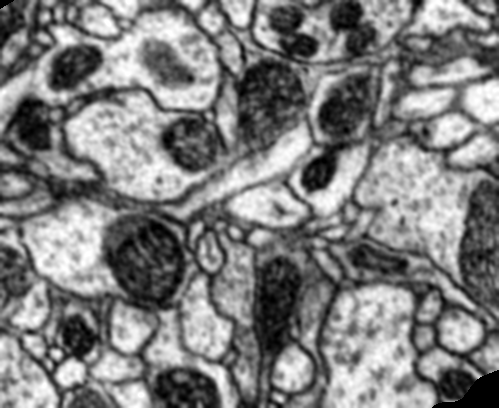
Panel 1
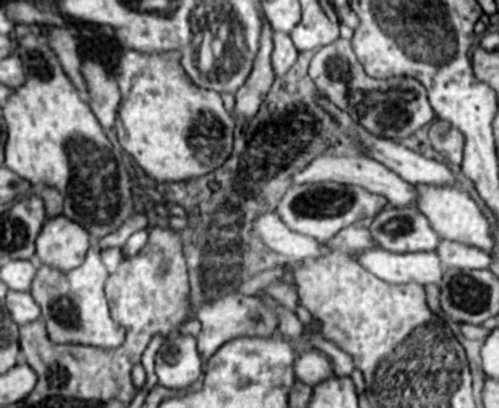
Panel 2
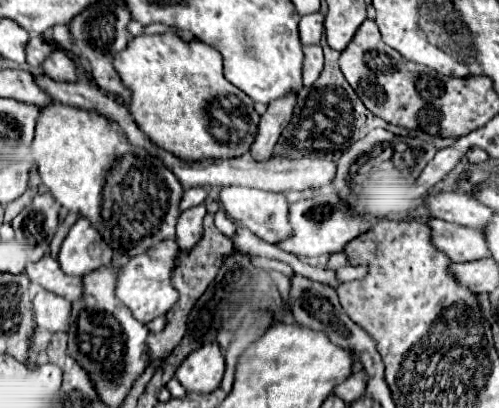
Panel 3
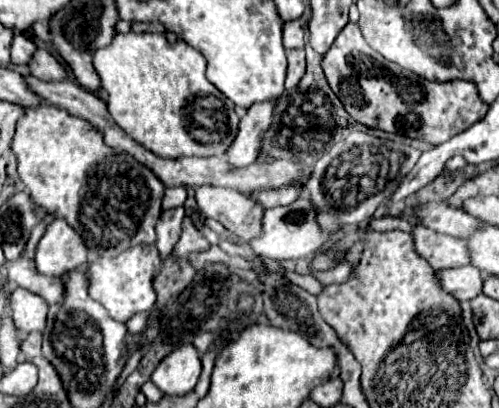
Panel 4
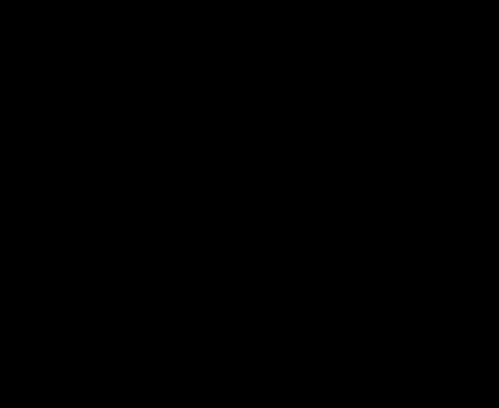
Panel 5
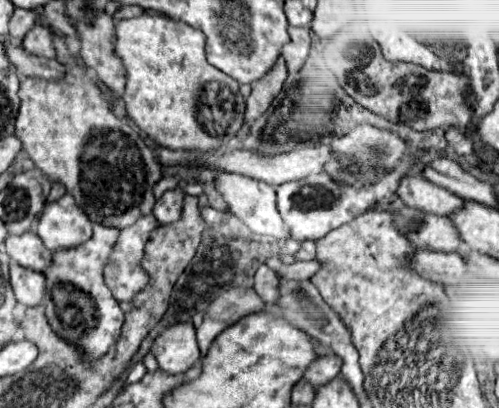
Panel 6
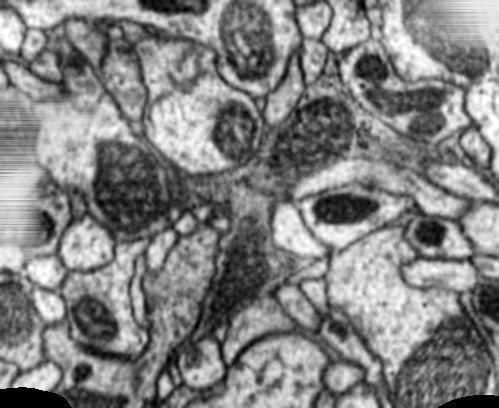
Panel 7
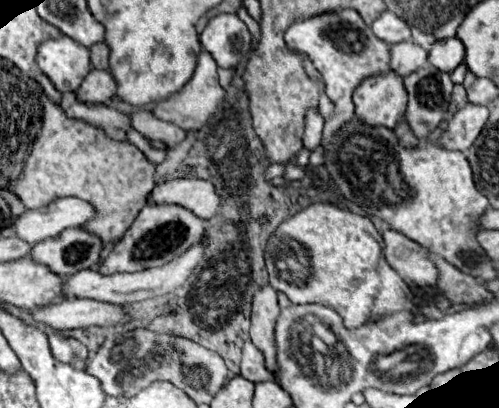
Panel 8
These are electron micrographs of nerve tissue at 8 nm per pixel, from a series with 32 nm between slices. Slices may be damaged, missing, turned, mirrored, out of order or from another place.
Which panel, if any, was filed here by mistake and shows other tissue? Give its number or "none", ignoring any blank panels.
none

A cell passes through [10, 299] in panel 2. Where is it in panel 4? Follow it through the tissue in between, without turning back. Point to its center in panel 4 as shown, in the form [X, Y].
[31, 311]

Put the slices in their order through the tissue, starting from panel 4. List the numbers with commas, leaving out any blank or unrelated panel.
4, 3, 1, 6, 7, 8, 2

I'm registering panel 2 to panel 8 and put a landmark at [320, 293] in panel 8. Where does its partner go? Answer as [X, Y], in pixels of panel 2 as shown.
[192, 92]

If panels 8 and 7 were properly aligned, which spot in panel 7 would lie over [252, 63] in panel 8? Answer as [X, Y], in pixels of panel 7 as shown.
[188, 331]

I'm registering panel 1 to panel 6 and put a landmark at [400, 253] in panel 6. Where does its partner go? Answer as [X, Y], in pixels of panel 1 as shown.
[427, 167]

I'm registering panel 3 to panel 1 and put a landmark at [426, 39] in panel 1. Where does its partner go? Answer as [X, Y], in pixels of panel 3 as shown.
[486, 153]

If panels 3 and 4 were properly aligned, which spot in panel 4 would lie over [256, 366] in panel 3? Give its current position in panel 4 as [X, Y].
[231, 368]

